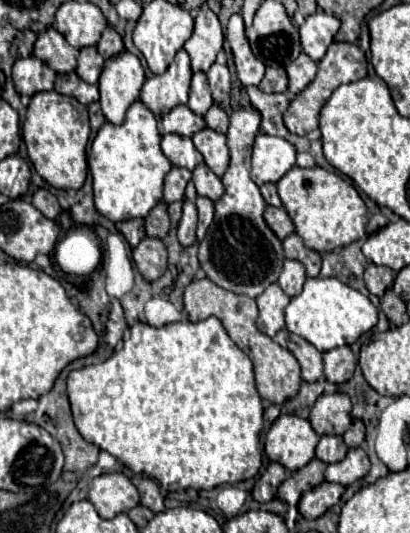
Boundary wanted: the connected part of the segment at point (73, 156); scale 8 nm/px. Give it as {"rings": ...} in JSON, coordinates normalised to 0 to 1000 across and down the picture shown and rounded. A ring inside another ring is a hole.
{"rings":[[[102,171],[73,186],[54,257],[88,325],[137,355],[195,355],[210,340],[210,272],[220,257],[215,208],[180,182],[137,171]]]}

